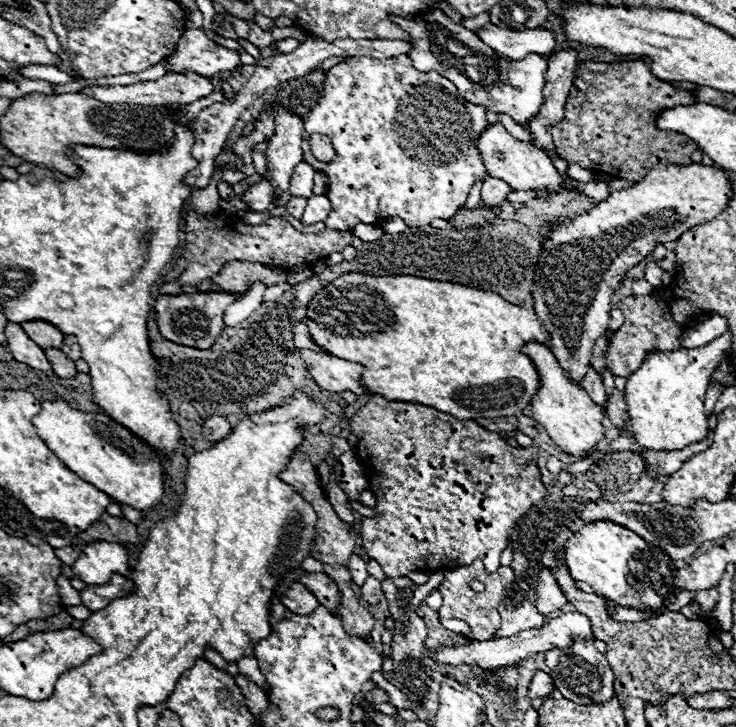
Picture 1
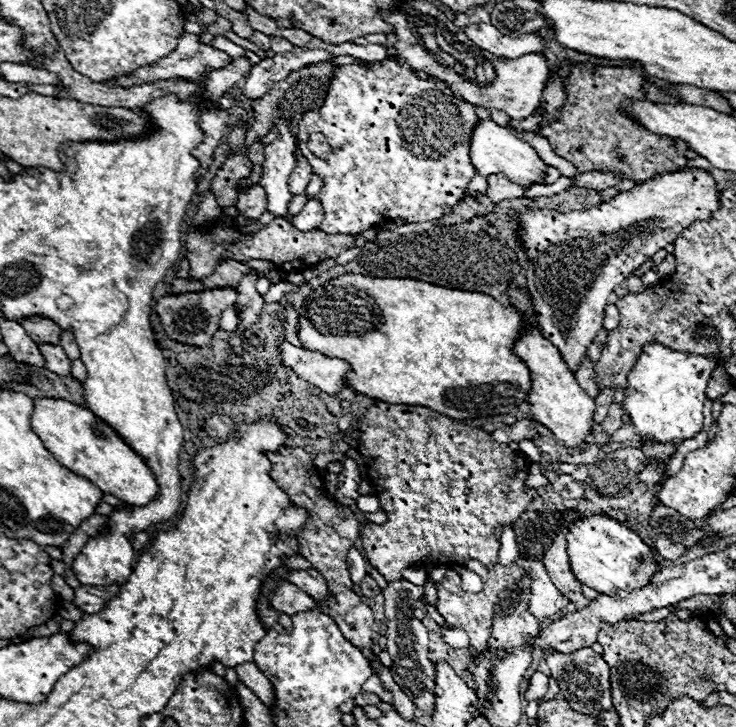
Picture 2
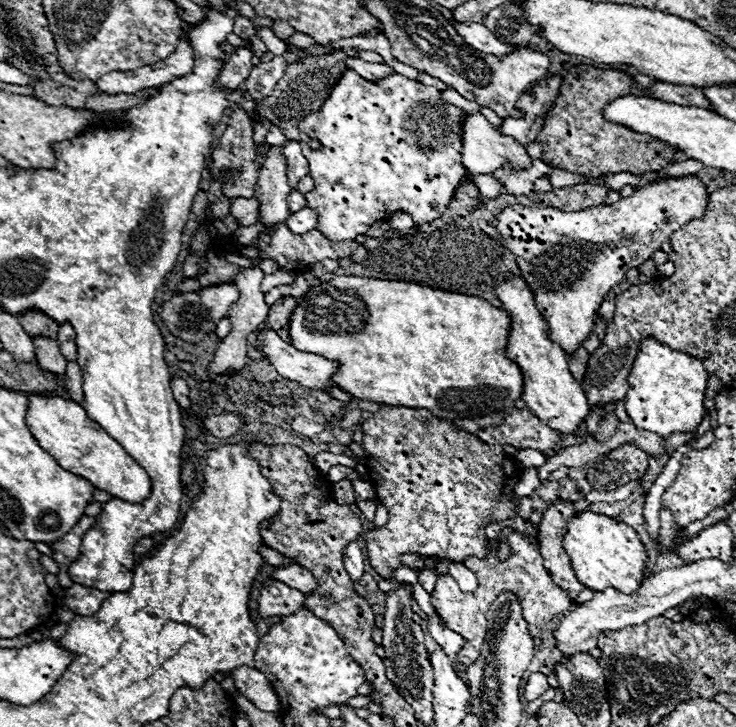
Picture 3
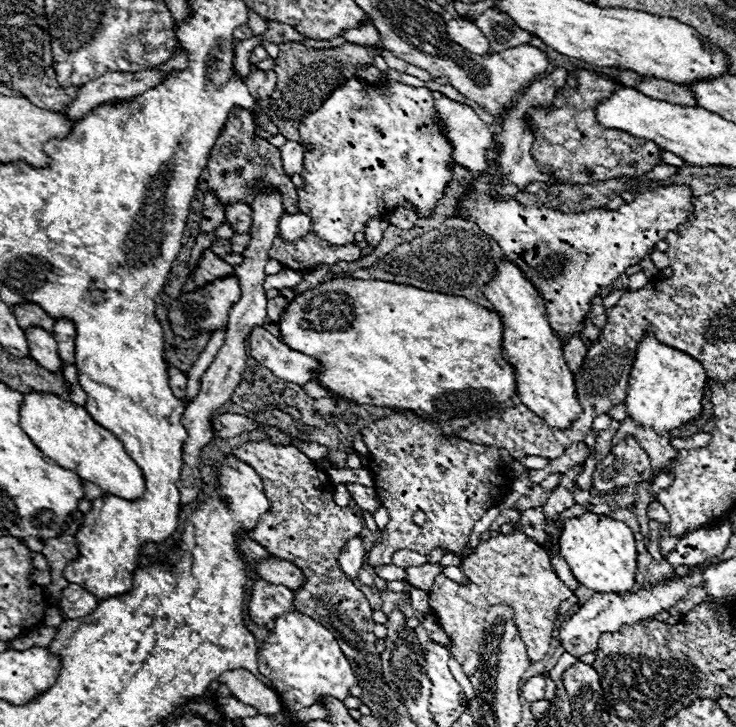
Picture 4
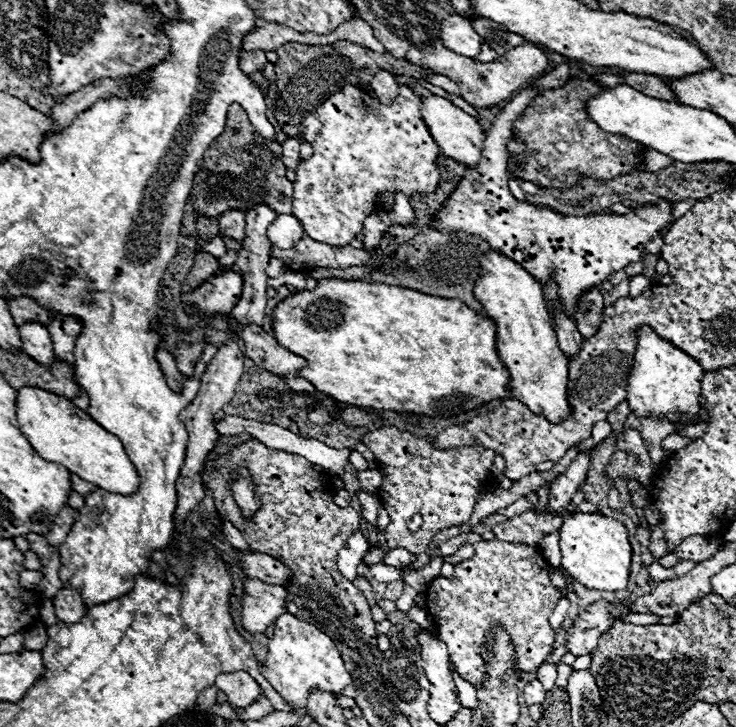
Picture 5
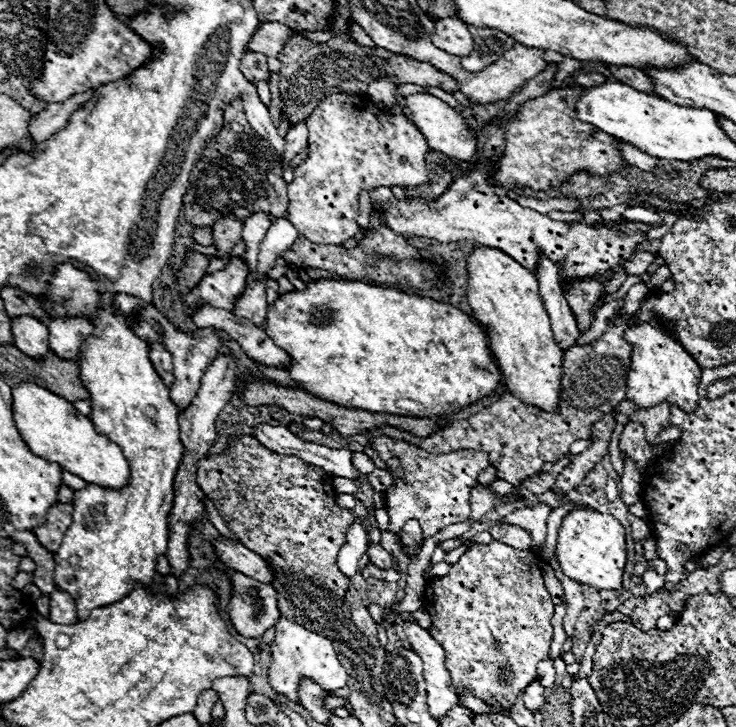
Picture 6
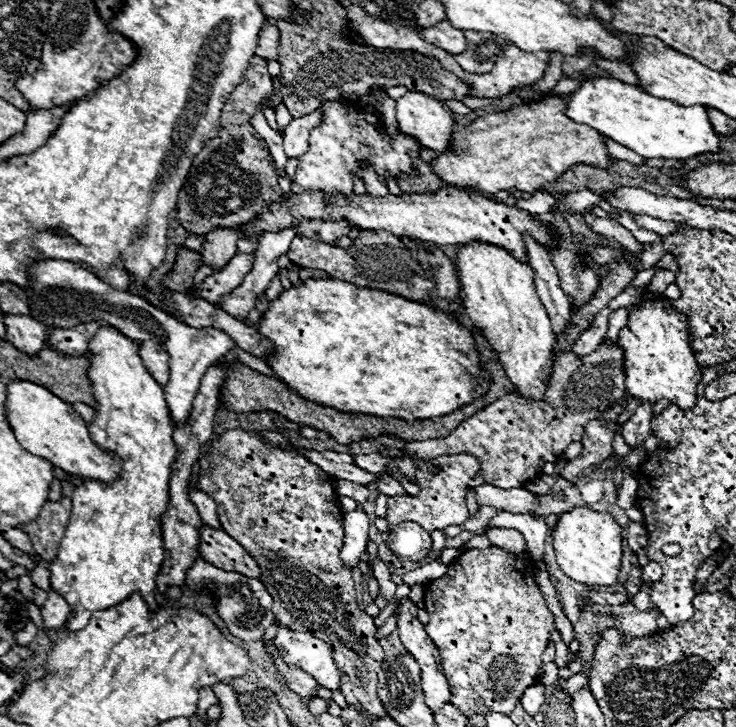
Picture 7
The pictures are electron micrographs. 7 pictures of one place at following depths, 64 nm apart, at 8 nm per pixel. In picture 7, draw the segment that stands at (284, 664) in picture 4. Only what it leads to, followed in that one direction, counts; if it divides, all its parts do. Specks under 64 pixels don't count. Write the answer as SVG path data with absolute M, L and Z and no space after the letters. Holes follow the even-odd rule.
M278 626L274 642L284 650L284 658L288 658L288 662L300 666L300 670L308 672L320 686L330 690L338 688L338 668L326 642L320 642L312 634L290 632L284 626Z

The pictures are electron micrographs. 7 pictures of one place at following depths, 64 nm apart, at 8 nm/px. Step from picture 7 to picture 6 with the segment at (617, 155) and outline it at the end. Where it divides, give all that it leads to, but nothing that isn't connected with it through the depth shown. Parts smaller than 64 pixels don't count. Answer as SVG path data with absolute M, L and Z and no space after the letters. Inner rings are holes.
M620 143L619 151L622 158L630 165L648 172L652 172L656 167L654 157L641 152L634 146L630 146L630 144Z

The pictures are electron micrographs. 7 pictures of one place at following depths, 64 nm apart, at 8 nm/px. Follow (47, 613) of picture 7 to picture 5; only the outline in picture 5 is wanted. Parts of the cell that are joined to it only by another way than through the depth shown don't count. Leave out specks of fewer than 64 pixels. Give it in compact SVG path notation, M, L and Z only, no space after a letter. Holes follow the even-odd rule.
M62 588L54 596L52 604L54 604L54 612L56 612L58 622L66 622L66 624L78 622L88 612L86 606L82 604L80 592L78 590L72 590L72 588Z

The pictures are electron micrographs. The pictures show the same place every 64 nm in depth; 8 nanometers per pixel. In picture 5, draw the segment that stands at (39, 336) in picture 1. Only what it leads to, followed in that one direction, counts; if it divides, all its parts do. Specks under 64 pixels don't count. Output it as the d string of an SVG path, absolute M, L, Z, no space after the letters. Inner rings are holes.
M28 296L6 298L6 300L8 300L8 310L10 310L16 324L26 322L26 320L34 320L34 322L40 322L40 324L52 322L52 314L48 310L44 310L36 300L32 300Z

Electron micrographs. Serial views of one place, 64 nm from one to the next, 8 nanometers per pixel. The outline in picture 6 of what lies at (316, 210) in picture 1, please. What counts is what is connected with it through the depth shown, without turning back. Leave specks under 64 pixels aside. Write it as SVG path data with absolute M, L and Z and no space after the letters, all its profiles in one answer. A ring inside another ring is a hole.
M276 218L276 222L268 228L264 240L260 242L260 254L258 254L258 278L268 280L268 270L274 268L276 258L282 256L282 252L290 250L292 242L300 234L286 218Z

